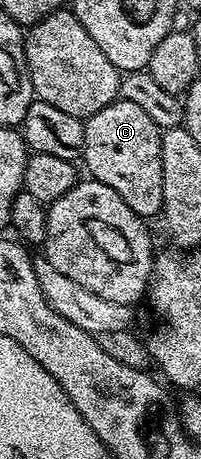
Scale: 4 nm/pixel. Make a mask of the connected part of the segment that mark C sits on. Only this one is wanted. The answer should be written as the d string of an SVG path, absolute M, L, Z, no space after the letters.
M116 99L113 103L101 107L101 111L97 111L92 117L86 118L83 127L81 161L82 164L87 164L87 169L91 172L88 174L94 180L105 183L105 187L113 187L113 191L117 191L117 195L121 195L121 199L125 199L125 203L129 203L129 207L138 217L144 219L158 218L163 212L163 188L161 187L162 138L159 125L153 123L153 119L149 119L149 115L145 115L145 111L141 111L141 107L122 99Z

